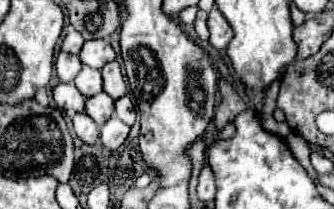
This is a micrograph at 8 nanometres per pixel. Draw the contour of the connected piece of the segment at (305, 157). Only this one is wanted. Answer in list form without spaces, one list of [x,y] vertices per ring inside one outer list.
[[[295,131],[289,133],[289,137],[287,137],[285,141],[287,141],[291,153],[295,155],[295,159],[307,169],[307,173],[309,173],[311,177],[317,177],[317,173],[315,173],[315,169],[313,169],[313,165],[311,165],[311,161],[309,161],[309,153],[311,153],[309,143],[307,143],[299,133],[295,133]]]

